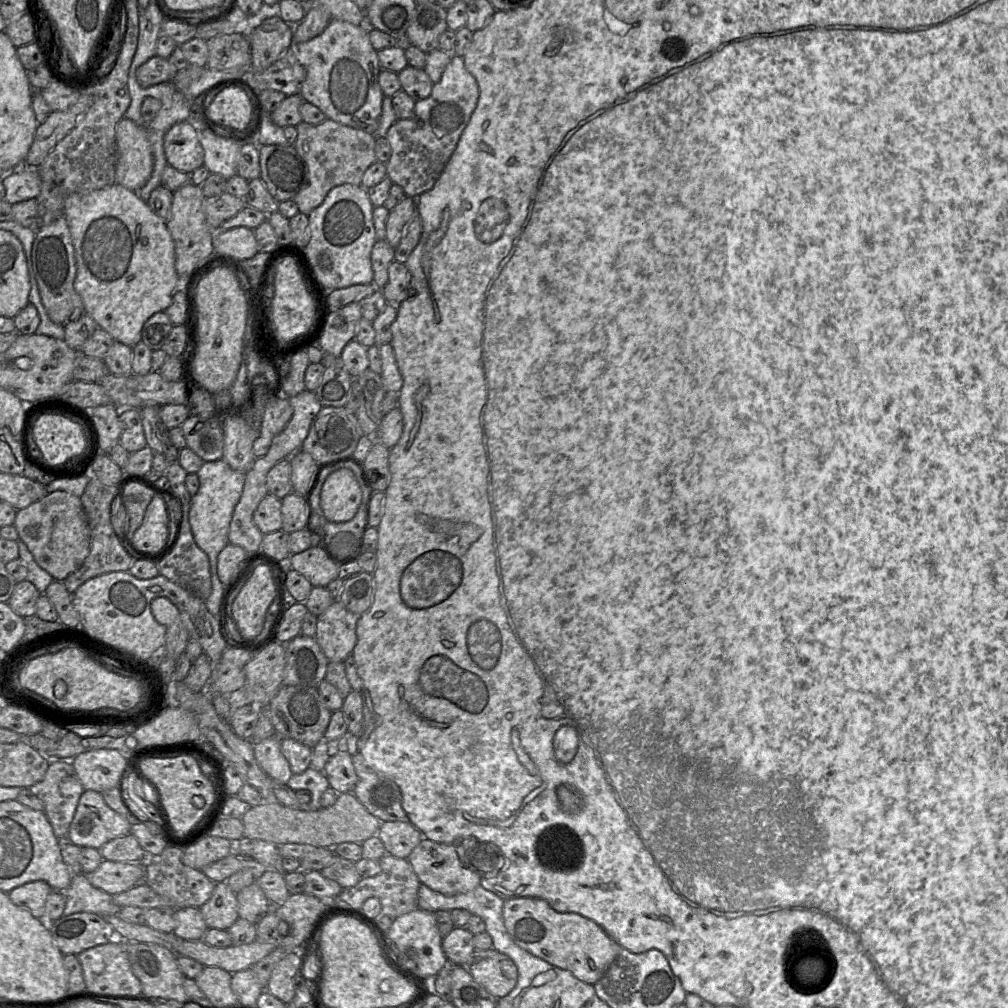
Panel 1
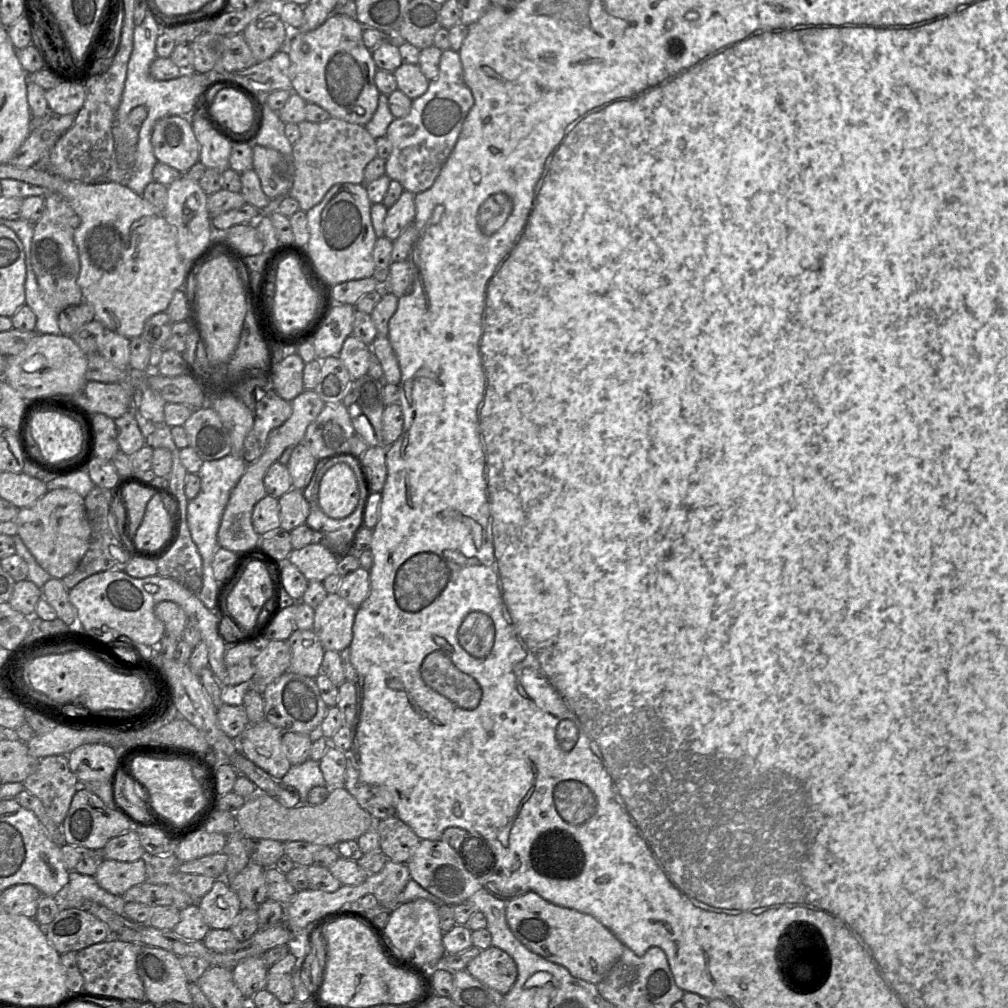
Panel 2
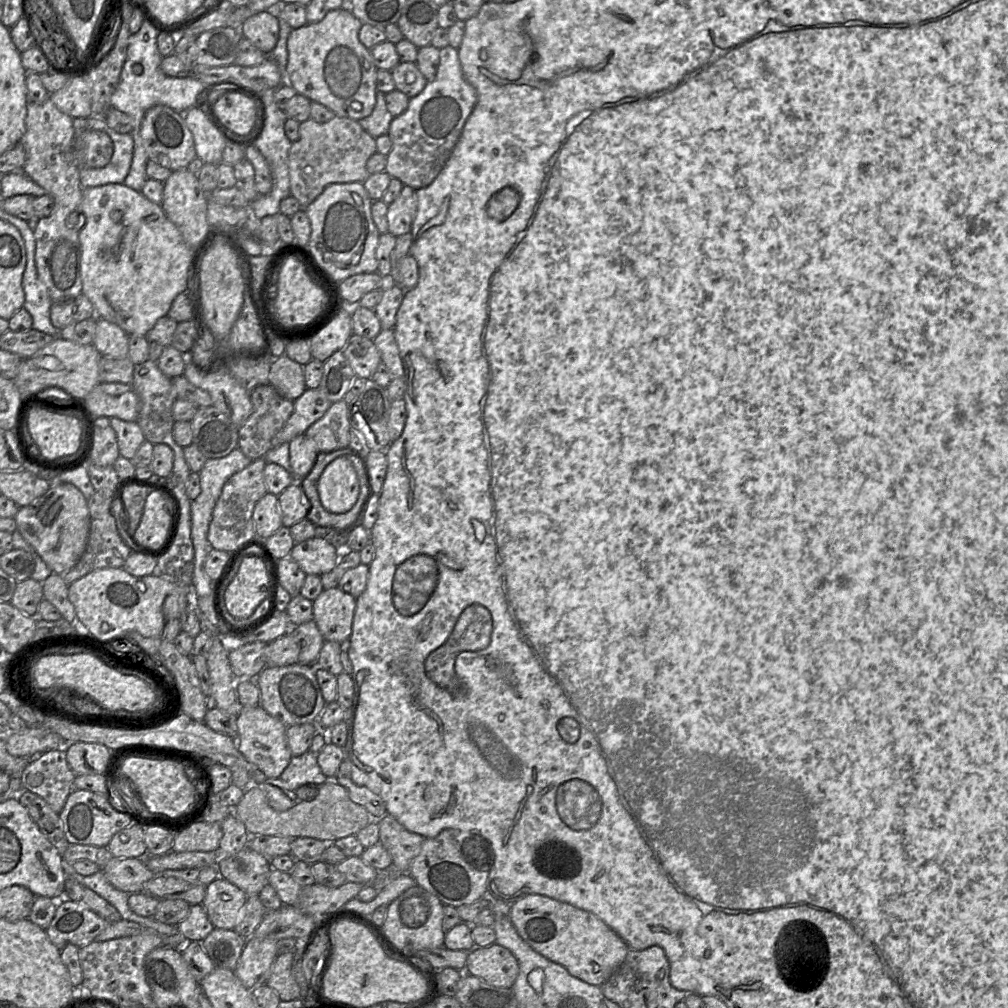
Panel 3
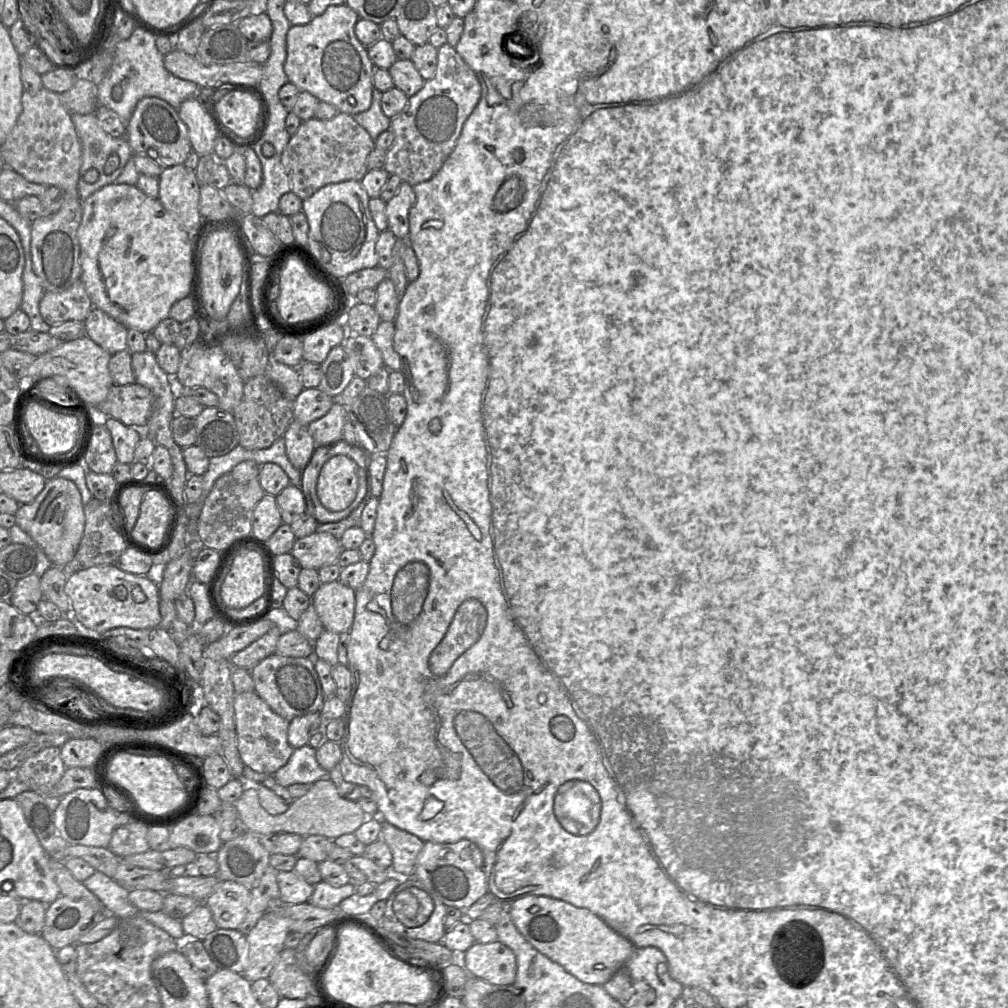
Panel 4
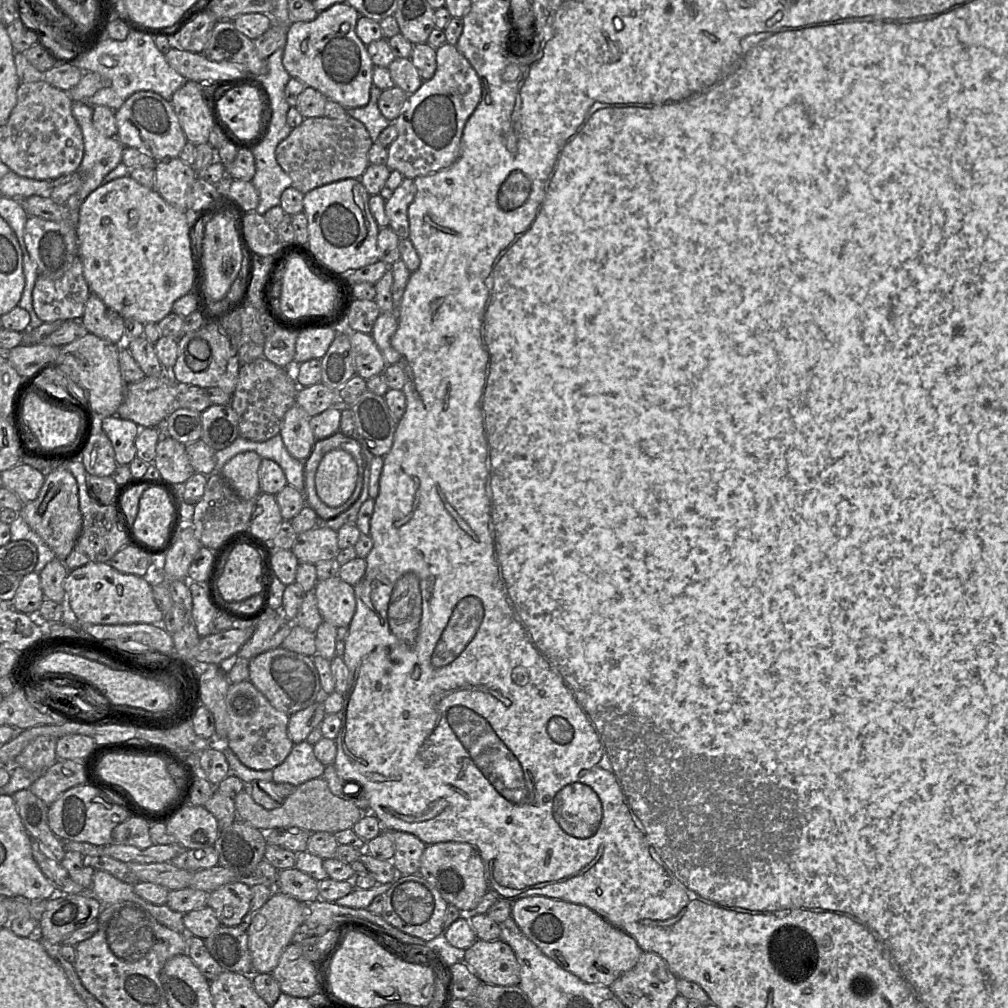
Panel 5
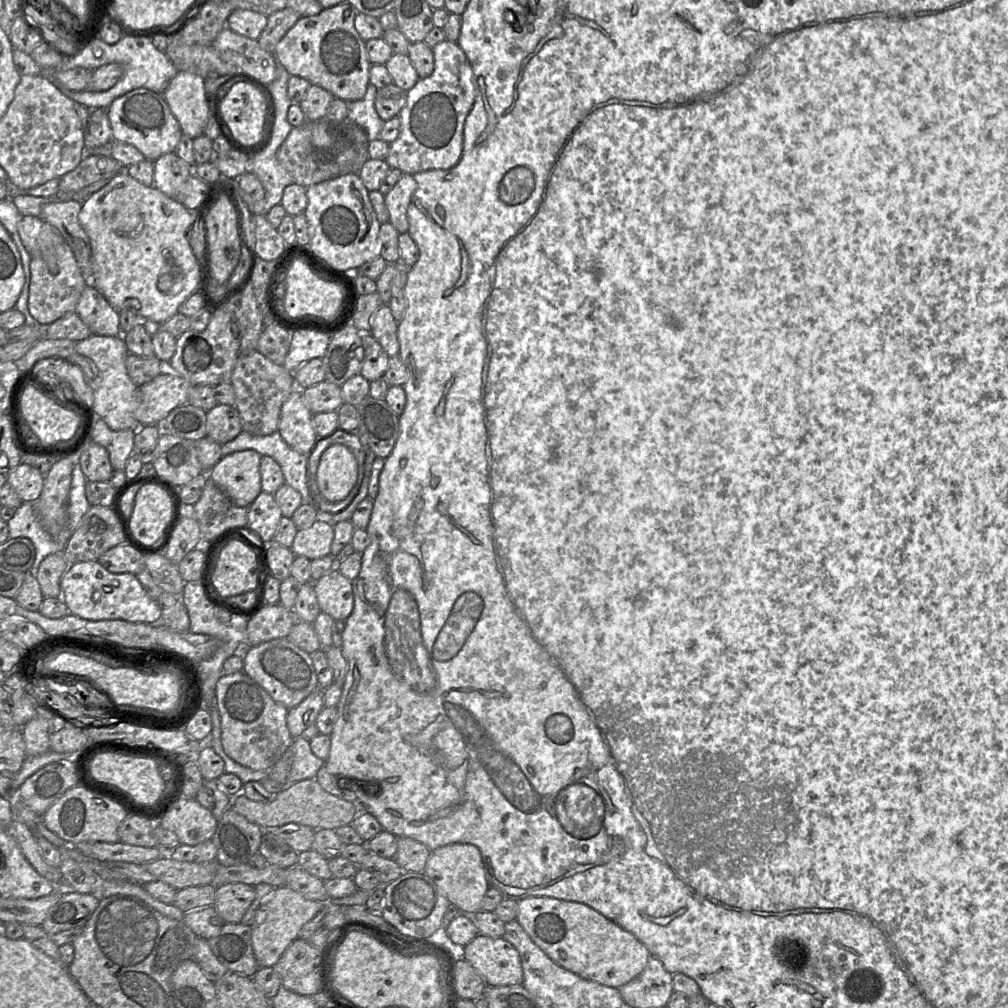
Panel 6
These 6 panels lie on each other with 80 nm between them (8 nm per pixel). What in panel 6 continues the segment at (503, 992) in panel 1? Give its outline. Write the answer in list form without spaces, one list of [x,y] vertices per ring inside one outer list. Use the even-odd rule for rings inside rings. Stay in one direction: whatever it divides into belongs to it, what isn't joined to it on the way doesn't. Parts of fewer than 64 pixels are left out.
[[[478,934],[464,947],[465,960],[481,975],[487,986],[523,985],[520,955],[503,937]]]

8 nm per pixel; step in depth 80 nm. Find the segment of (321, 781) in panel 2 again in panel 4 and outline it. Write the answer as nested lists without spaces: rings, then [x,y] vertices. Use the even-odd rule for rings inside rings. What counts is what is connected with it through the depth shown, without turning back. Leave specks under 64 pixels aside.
[[[309,745],[294,749],[289,761],[274,774],[274,779],[281,786],[292,784],[313,784],[326,778],[328,773],[320,766],[316,758],[316,750]]]

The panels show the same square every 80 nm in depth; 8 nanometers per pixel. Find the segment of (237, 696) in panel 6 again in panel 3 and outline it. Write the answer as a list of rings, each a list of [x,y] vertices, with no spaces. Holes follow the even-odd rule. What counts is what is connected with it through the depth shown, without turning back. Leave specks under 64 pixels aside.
[[[260,705],[243,706],[237,717],[238,749],[246,760],[261,770],[267,778],[280,777],[291,761],[293,755],[287,744],[287,728]]]

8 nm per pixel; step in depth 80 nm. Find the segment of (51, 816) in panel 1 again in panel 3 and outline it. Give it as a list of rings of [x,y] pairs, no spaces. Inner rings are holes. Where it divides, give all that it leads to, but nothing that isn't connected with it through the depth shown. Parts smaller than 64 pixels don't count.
[[[50,750],[30,759],[20,781],[23,790],[43,798],[59,814],[74,790],[75,776],[67,763],[65,750]]]

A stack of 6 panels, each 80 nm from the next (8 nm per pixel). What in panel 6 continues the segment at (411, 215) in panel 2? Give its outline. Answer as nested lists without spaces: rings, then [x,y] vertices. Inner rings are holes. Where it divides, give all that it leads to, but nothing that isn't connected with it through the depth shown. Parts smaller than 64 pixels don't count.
[[[404,174],[385,195],[385,204],[389,213],[389,222],[401,233],[408,231],[407,209],[417,183],[411,174]]]

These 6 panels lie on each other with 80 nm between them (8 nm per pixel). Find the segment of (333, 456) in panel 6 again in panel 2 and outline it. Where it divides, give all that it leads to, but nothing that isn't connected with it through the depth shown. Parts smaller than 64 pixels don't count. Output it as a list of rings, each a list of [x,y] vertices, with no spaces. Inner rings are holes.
[[[343,457],[321,477],[317,488],[318,505],[328,517],[348,517],[357,507],[360,497],[354,470],[353,461]]]

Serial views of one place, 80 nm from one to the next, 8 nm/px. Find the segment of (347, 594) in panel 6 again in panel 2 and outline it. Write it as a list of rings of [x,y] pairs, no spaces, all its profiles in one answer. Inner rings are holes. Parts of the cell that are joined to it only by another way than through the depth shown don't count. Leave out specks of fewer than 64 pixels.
[[[337,593],[327,594],[315,608],[313,631],[325,651],[342,652],[350,646],[356,609]]]

